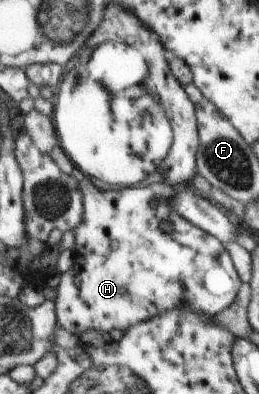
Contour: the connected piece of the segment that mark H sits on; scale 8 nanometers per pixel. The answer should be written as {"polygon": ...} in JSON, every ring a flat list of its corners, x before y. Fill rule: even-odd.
{"polygon":[[86,176,82,179,78,177,77,184,80,186,81,201,84,204,84,212,82,212,81,223,78,224,72,231,75,237,75,245,72,249,73,264,68,271,60,273,60,283,56,289,56,296,54,297,54,311,57,321,57,326,79,336,84,332,94,330,97,332,107,333,111,329,118,329,118,331,124,331,125,329,132,328,133,325,140,324,143,321,160,314,162,312,171,310,172,308,178,308,180,305,185,304,190,310,194,312,200,312,201,314,216,315,219,311,226,309,232,301,238,291,241,284,240,278,232,265,230,256,226,251,224,245,217,240,214,236,206,233,203,229,198,229,198,226,192,225,189,221,186,221,183,217,180,217,178,213,171,208,168,202,162,202,160,200,163,188,158,184,150,184,147,186,140,186,132,183,130,186,120,189,108,189,106,191,98,190],[150,201,158,202,155,206,148,205],[168,223,171,225,170,230,164,229,162,225]]}

